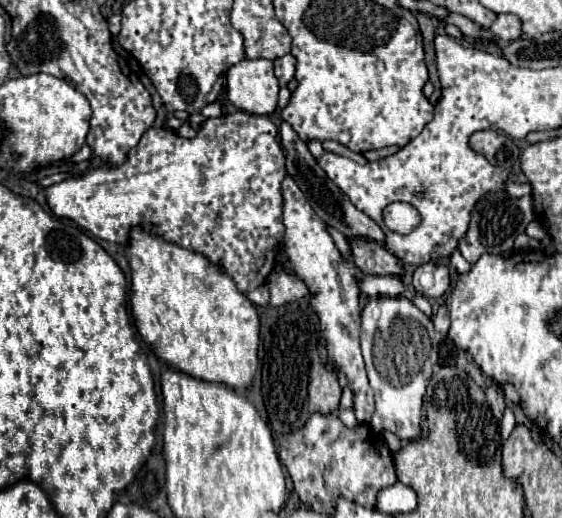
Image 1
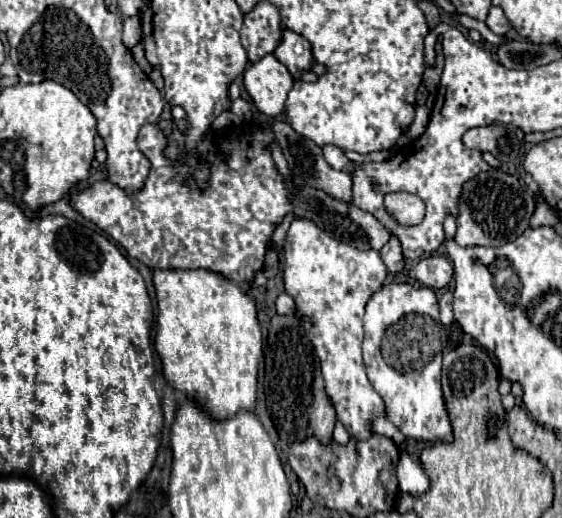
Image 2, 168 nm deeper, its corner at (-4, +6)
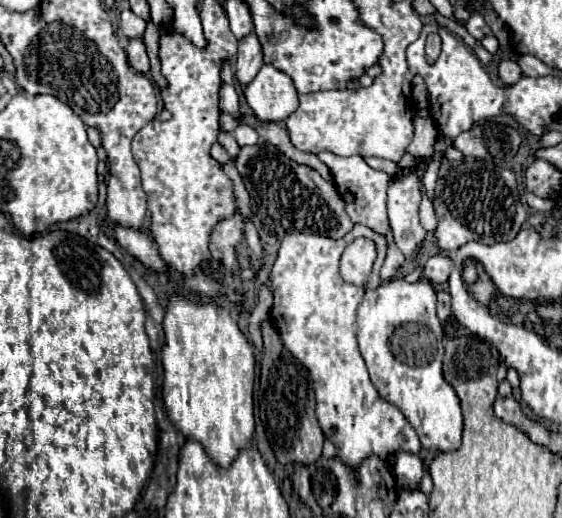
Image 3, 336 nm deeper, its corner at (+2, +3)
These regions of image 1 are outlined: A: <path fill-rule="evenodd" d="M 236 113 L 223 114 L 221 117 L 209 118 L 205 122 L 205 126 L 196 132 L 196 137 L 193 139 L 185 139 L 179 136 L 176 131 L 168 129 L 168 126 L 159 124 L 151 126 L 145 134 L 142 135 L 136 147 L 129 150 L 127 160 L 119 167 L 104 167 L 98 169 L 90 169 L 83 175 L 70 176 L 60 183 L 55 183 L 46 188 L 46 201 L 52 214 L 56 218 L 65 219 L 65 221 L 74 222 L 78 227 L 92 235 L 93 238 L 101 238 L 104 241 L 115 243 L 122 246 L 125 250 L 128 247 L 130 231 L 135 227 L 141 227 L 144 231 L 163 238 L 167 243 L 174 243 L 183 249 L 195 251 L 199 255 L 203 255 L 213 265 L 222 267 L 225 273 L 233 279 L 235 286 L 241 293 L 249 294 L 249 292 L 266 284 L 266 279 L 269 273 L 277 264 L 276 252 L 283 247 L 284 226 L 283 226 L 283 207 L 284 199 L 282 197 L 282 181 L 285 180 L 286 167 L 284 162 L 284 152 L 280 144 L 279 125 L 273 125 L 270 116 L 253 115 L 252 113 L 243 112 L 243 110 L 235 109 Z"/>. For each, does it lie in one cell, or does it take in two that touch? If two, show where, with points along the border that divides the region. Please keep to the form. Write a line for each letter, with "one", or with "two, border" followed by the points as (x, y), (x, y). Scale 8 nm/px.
A: one

